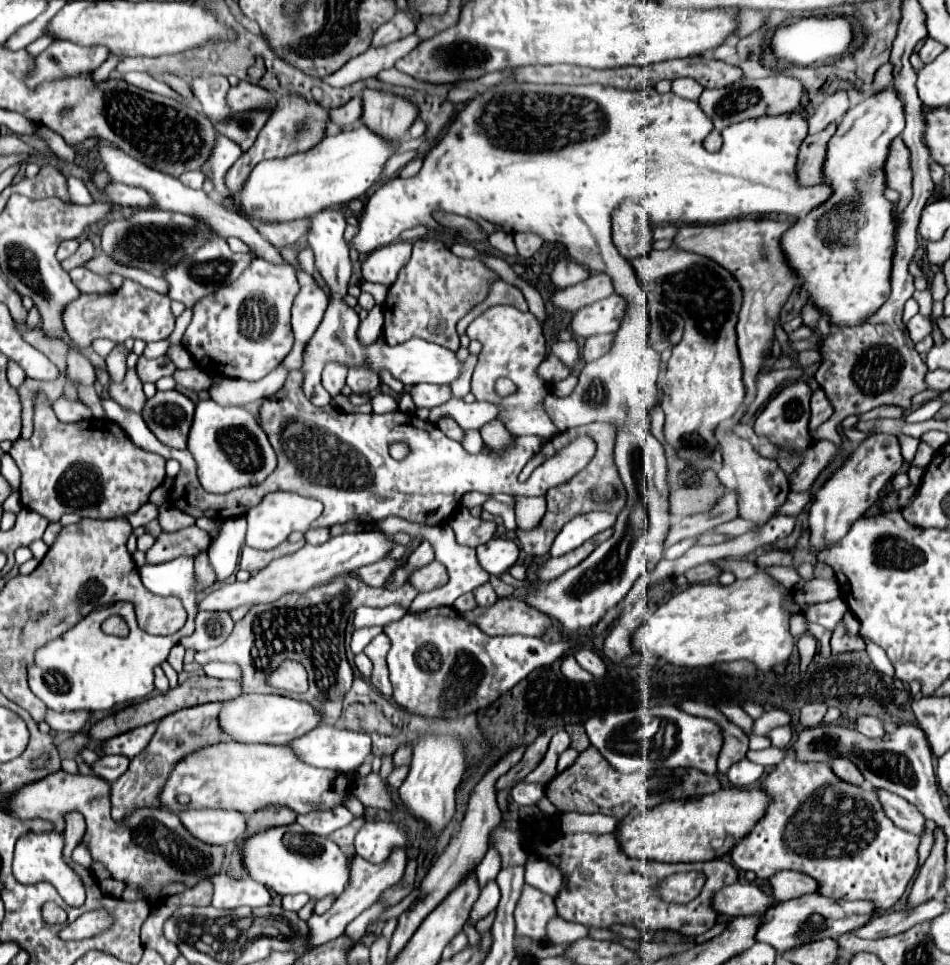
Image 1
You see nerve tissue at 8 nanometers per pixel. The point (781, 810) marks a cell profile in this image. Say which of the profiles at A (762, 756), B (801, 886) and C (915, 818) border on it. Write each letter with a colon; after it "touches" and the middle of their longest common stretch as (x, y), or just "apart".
A: touches (781, 760)
B: touches (800, 872)
C: touches (889, 818)

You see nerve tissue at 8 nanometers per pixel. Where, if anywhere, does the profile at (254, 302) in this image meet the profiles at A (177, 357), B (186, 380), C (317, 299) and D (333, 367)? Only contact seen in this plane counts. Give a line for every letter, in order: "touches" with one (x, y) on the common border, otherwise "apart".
A: touches (189, 353)
B: touches (204, 370)
C: touches (289, 315)
D: apart

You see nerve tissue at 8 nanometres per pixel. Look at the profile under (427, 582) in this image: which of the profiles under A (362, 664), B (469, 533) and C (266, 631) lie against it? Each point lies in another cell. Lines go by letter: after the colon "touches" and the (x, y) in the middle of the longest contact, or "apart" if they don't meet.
A: apart
B: apart
C: touches (412, 585)

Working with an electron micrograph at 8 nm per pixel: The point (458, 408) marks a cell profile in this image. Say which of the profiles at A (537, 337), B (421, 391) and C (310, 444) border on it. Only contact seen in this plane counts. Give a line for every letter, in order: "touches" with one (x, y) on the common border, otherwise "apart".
A: touches (492, 402)
B: touches (435, 406)
C: touches (424, 420)

